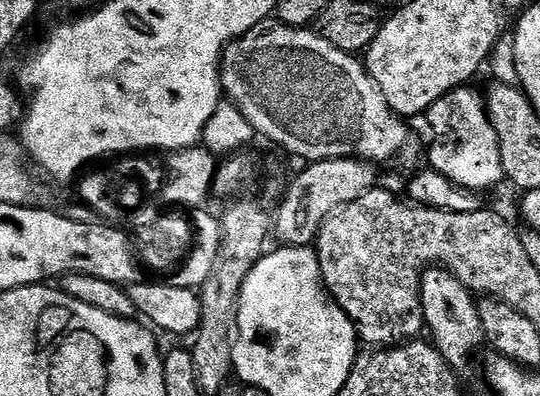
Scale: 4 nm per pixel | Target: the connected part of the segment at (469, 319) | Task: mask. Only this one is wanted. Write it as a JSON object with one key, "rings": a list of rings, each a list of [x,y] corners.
{"rings":[[[440,266],[425,270],[420,280],[418,304],[425,329],[430,330],[432,344],[440,356],[449,364],[451,370],[461,372],[470,362],[470,357],[484,346],[484,335],[480,324],[480,314],[476,298],[466,289],[452,272]]]}

